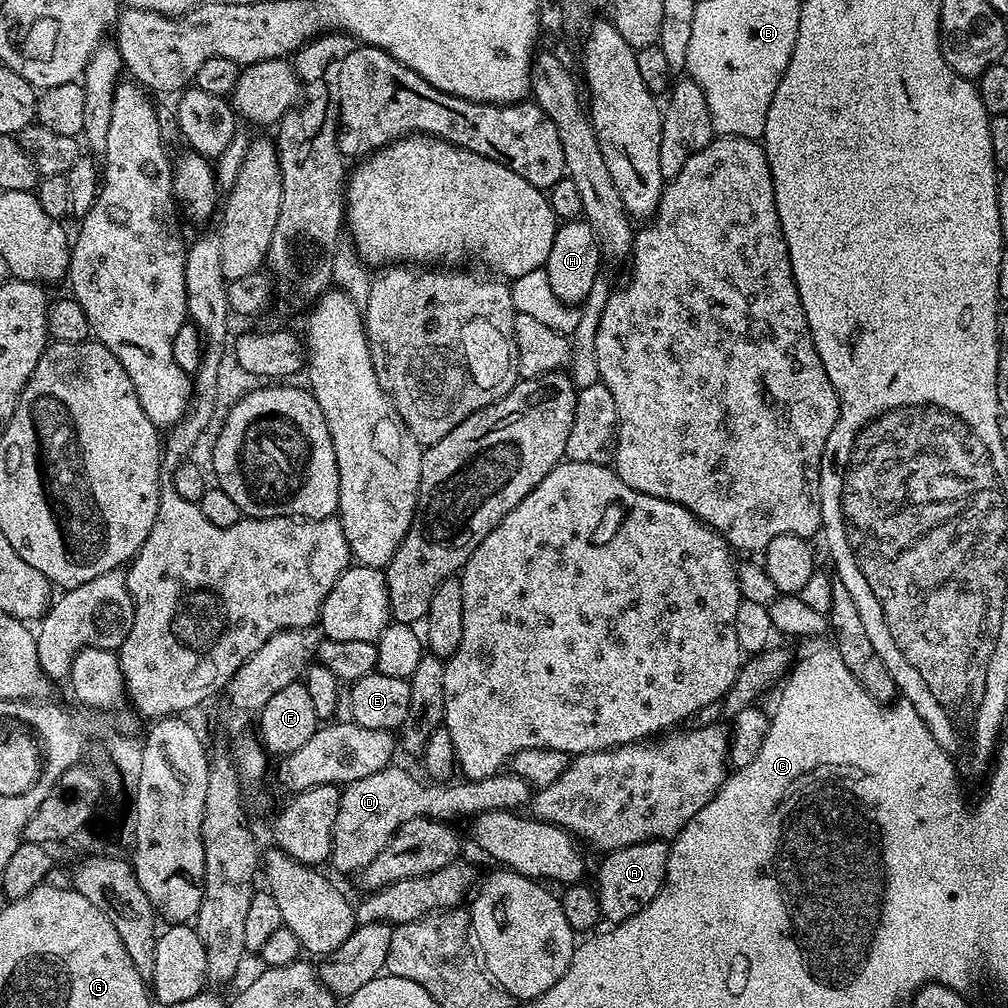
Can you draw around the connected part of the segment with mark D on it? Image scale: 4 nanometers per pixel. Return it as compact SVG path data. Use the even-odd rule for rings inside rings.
M391 764L369 777L345 785L341 791L338 814L332 831L329 863L340 872L359 872L381 853L397 829L406 822L424 817L448 822L456 816L471 818L478 813L502 809L517 811L531 801L531 785L511 772L499 772L490 778L423 785L408 771Z

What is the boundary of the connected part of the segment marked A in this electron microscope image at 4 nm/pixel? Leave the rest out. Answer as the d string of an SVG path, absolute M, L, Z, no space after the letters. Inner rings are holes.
M647 840L634 846L615 848L603 857L596 872L596 897L600 903L600 915L609 925L621 924L638 910L645 908L658 894L666 878L666 862L669 845L662 840Z

